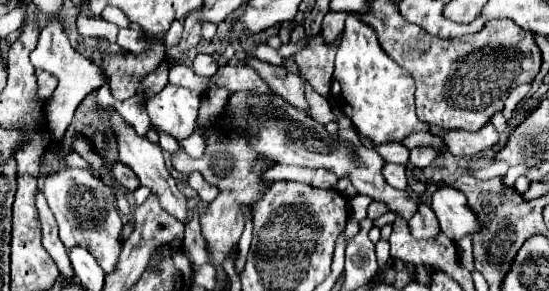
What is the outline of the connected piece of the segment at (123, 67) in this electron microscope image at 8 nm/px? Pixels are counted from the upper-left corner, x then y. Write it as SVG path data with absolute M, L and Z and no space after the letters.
M162 43L146 47L142 55L106 55L105 73L110 78L110 90L114 99L124 101L135 96L144 78L158 69L162 57Z

